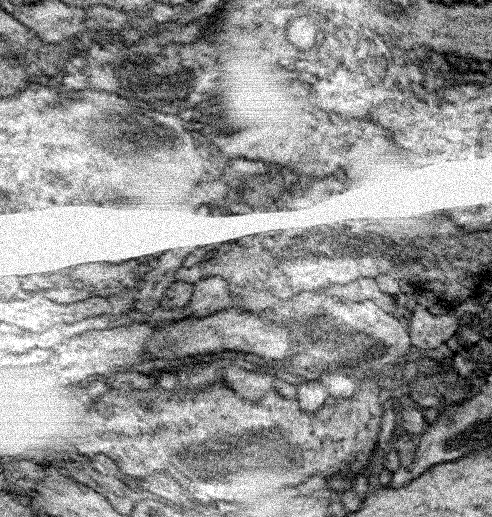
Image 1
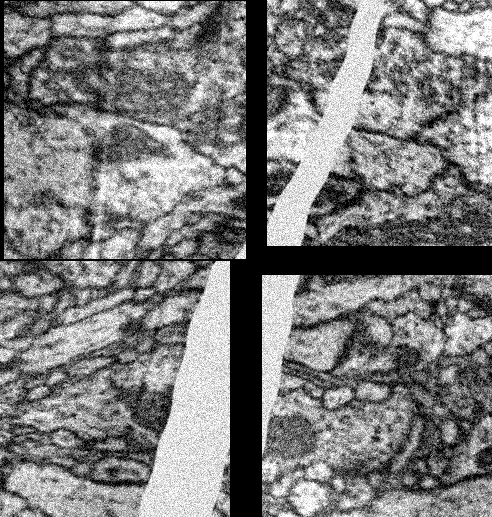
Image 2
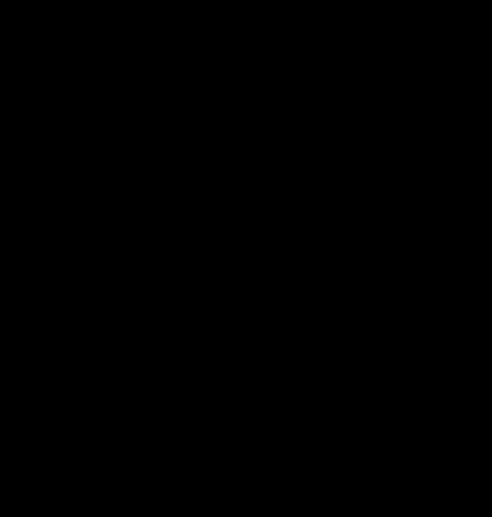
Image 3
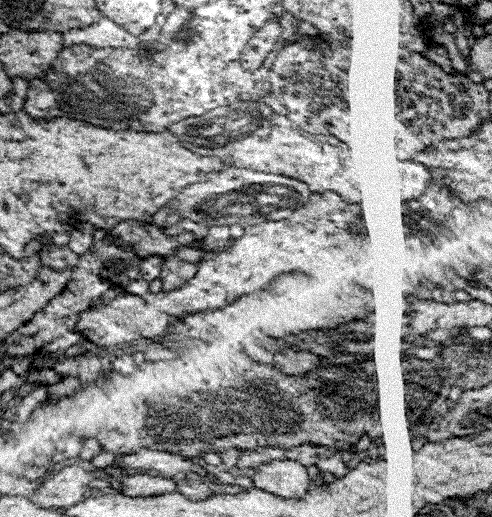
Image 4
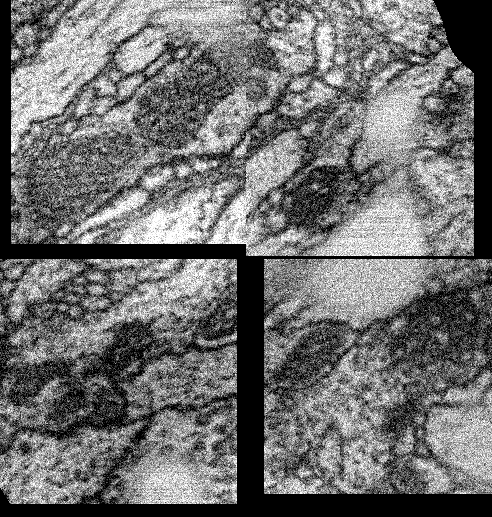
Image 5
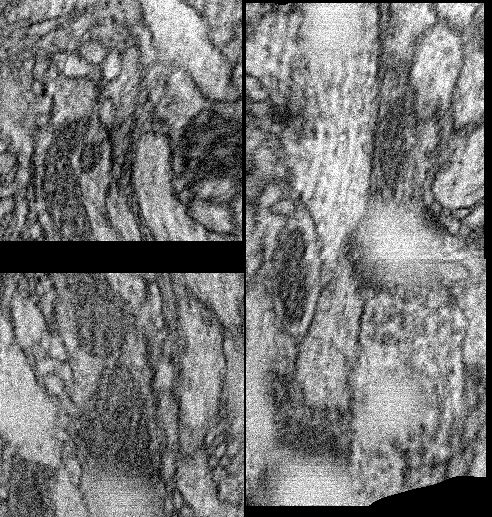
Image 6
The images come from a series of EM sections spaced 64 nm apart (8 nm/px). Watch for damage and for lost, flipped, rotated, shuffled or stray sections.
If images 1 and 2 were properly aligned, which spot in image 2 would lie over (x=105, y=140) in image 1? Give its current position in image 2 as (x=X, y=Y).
(x=90, y=156)

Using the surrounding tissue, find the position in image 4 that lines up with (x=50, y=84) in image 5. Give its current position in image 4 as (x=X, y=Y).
(x=355, y=501)

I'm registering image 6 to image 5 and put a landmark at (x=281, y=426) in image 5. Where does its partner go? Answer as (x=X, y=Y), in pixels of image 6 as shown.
(x=409, y=296)

